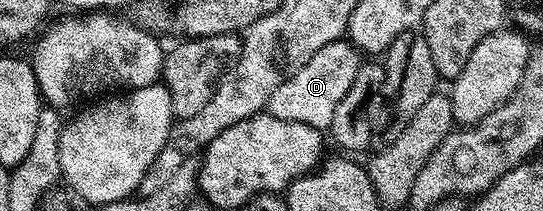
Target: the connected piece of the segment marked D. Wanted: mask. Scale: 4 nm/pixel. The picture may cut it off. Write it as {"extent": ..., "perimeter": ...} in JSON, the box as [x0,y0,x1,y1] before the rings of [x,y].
{"extent":[267,40,362,131],"perimeter":[[[348,40],[332,41],[319,47],[319,51],[315,51],[315,55],[311,55],[311,59],[307,59],[307,63],[295,71],[295,75],[288,77],[273,92],[267,112],[279,119],[307,123],[322,131],[328,130],[335,115],[335,107],[339,107],[339,99],[351,91],[351,83],[355,83],[357,69],[362,64],[362,54]]]}

